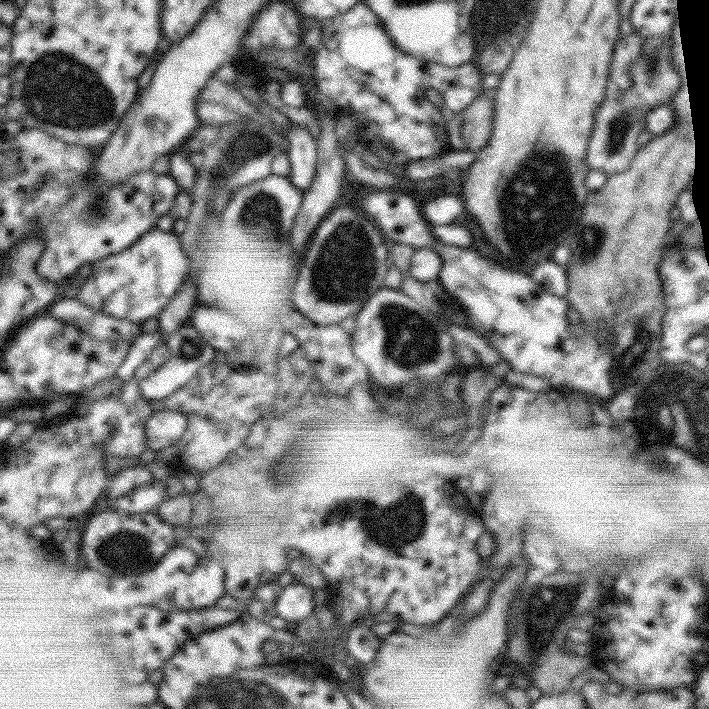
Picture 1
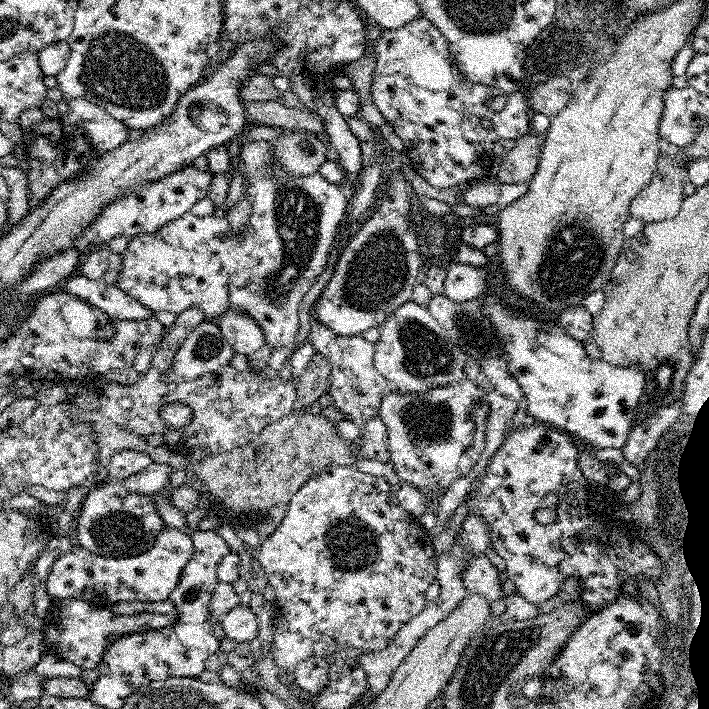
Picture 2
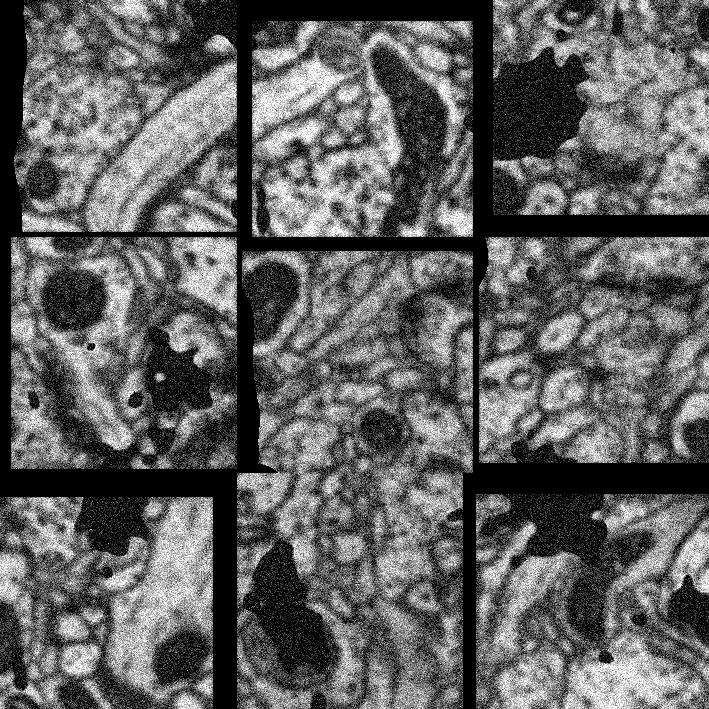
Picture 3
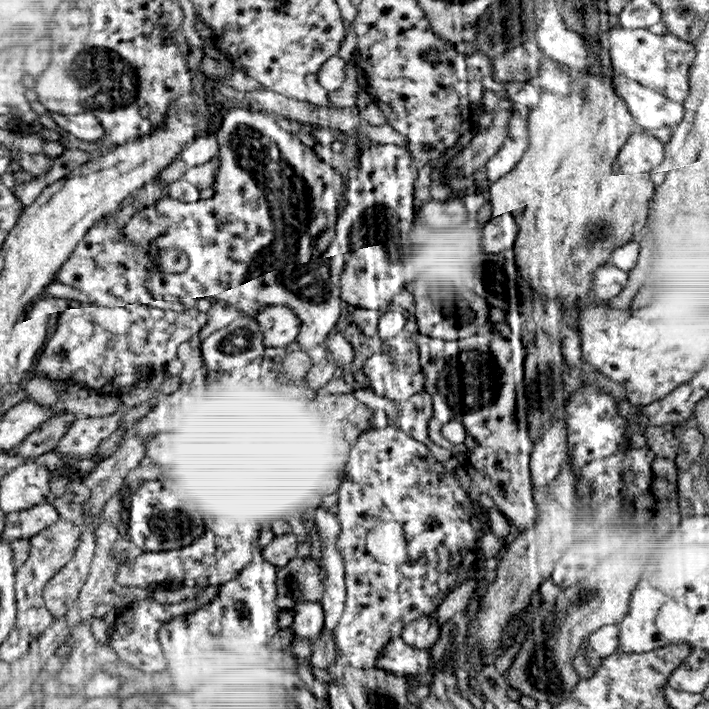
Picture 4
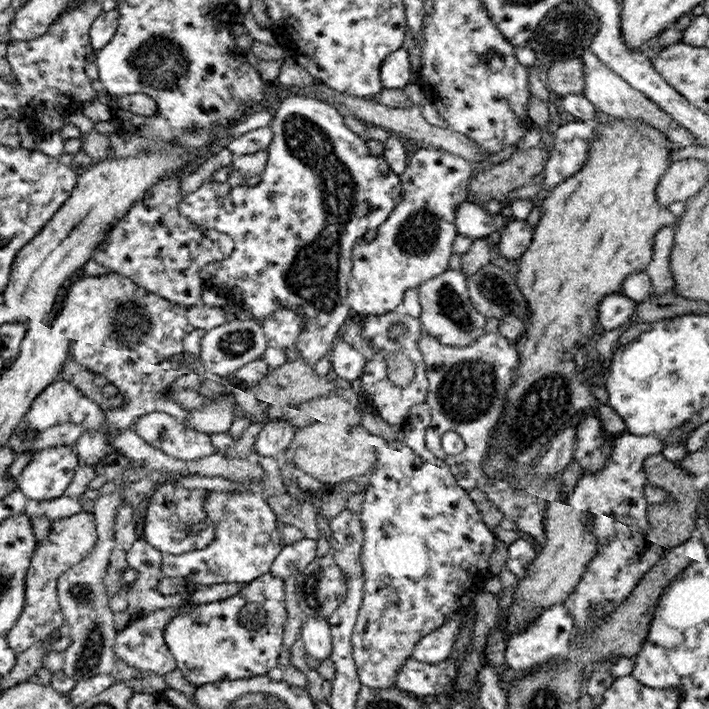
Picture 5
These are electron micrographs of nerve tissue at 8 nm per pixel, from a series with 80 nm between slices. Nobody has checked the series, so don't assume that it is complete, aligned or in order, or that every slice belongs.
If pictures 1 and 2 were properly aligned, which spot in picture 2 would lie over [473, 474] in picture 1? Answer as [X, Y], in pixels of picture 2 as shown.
[436, 514]

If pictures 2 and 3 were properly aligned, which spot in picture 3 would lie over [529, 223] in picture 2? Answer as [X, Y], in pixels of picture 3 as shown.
[141, 603]

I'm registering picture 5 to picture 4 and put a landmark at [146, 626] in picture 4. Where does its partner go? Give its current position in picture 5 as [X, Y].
[157, 625]

